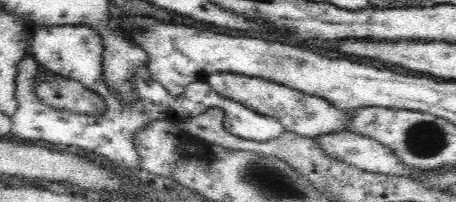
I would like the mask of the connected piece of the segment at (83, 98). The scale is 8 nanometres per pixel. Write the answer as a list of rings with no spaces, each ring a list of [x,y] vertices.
[[[38,63],[34,75],[34,95],[42,104],[70,113],[100,114],[104,112],[102,97],[79,81],[50,71]]]

